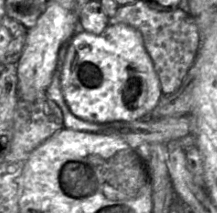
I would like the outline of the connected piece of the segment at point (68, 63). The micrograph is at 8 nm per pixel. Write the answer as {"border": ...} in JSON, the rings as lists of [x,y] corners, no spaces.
{"border":[[[110,23],[101,34],[78,30],[68,42],[61,89],[71,112],[93,123],[130,122],[149,116],[163,93],[141,33],[123,23]]]}

